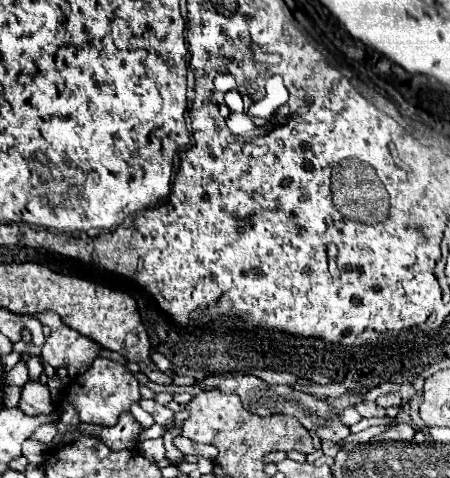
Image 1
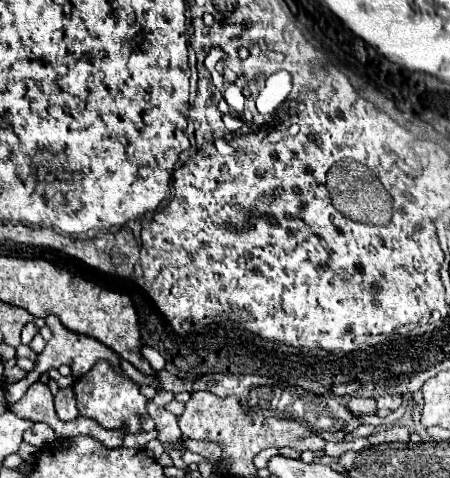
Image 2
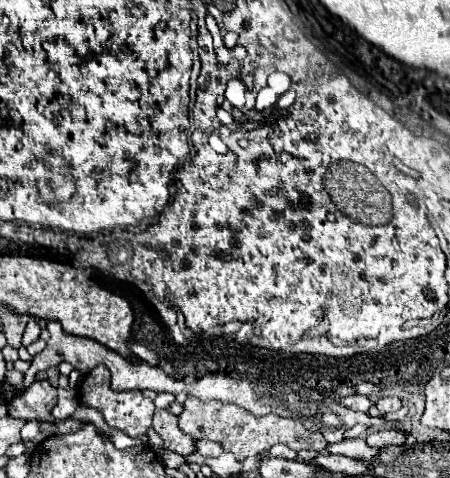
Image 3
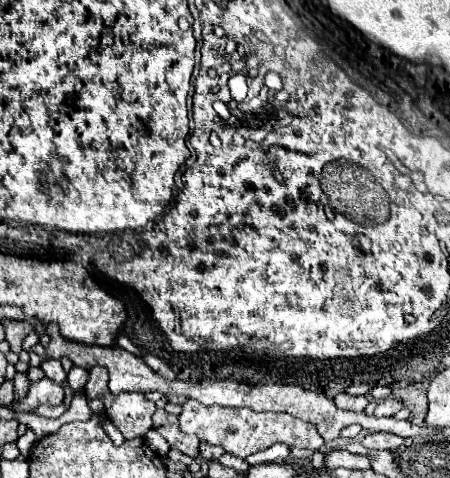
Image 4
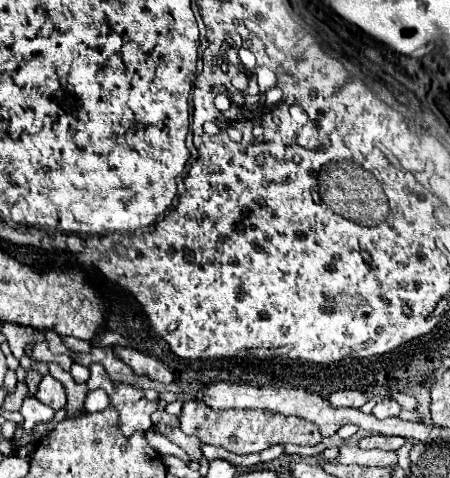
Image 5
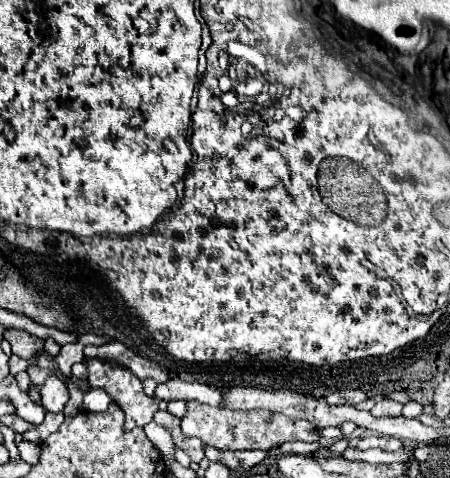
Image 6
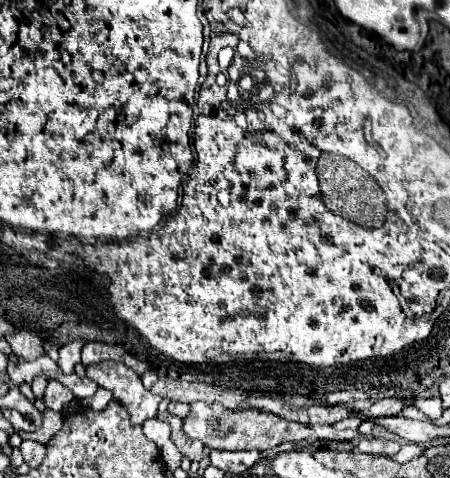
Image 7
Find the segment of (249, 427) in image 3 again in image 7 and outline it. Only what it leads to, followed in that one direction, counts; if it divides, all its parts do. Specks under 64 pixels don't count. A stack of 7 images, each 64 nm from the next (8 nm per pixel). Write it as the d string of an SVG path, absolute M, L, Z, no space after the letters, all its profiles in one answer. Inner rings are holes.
M196 402L190 404L190 414L184 418L184 434L192 440L202 440L210 450L268 450L282 442L308 440L312 428L264 410L228 410L220 404Z

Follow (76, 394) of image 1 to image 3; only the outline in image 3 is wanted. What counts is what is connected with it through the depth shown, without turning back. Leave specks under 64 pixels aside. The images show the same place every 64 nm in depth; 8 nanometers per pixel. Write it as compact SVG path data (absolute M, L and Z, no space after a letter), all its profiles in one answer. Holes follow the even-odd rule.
M98 364L92 372L88 372L88 376L84 376L84 380L80 382L78 394L80 394L80 402L84 402L90 408L96 408L104 416L104 420L110 428L122 430L132 438L144 436L148 426L152 424L154 402L150 398L144 398L140 390L124 390L124 392L112 390L110 388L110 372L104 364Z

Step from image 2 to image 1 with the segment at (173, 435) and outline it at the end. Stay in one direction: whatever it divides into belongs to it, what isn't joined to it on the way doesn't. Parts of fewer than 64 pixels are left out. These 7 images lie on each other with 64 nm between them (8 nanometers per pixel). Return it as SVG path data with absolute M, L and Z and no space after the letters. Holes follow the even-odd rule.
M140 400L140 406L162 426L172 426L172 418L174 418L174 412L166 406L160 406L156 404L154 400Z

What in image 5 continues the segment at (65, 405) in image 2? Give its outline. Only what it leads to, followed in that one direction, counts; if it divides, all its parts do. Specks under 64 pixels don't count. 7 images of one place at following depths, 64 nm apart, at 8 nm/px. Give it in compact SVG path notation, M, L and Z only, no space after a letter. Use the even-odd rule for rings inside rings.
M28 396L28 398L24 400L20 412L24 414L24 433L22 438L15 442L16 448L35 443L35 440L32 437L34 424L36 424L36 422L48 422L48 420L52 420L52 416L56 414L56 410L52 410L50 406L38 402L34 396Z

